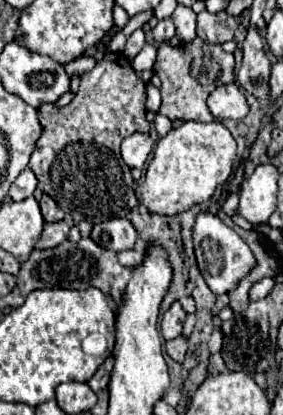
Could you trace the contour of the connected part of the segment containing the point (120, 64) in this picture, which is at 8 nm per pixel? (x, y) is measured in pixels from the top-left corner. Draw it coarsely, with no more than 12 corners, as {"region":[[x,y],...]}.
{"region":[[120,53],[38,109],[38,189],[80,223],[138,203],[124,137],[146,83]]}

